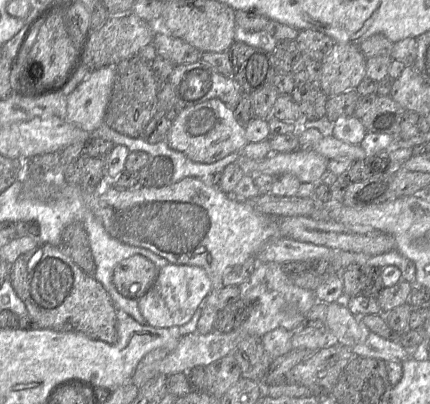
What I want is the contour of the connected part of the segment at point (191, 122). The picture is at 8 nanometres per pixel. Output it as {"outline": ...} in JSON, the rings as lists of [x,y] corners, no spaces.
{"outline":[[[211,99],[179,111],[165,141],[171,149],[202,164],[212,164],[231,154],[238,154],[249,143],[245,126],[236,119],[234,109],[220,99]]]}

